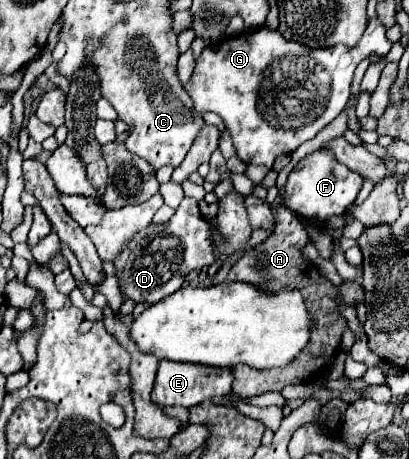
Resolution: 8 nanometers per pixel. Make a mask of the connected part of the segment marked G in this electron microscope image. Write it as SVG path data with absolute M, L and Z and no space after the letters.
M379 17L369 19L365 33L355 47L333 45L323 49L311 49L297 41L287 41L279 31L259 27L253 31L243 31L239 35L223 37L221 41L205 47L197 59L195 71L187 81L185 89L193 99L197 113L203 115L205 111L211 111L223 119L225 129L237 149L237 157L243 163L265 165L271 169L273 161L279 155L293 153L301 143L313 139L325 125L329 125L345 109L351 95L355 67L371 53L381 51L381 55L387 55L389 49L391 43L385 37L385 27L379 21Z

